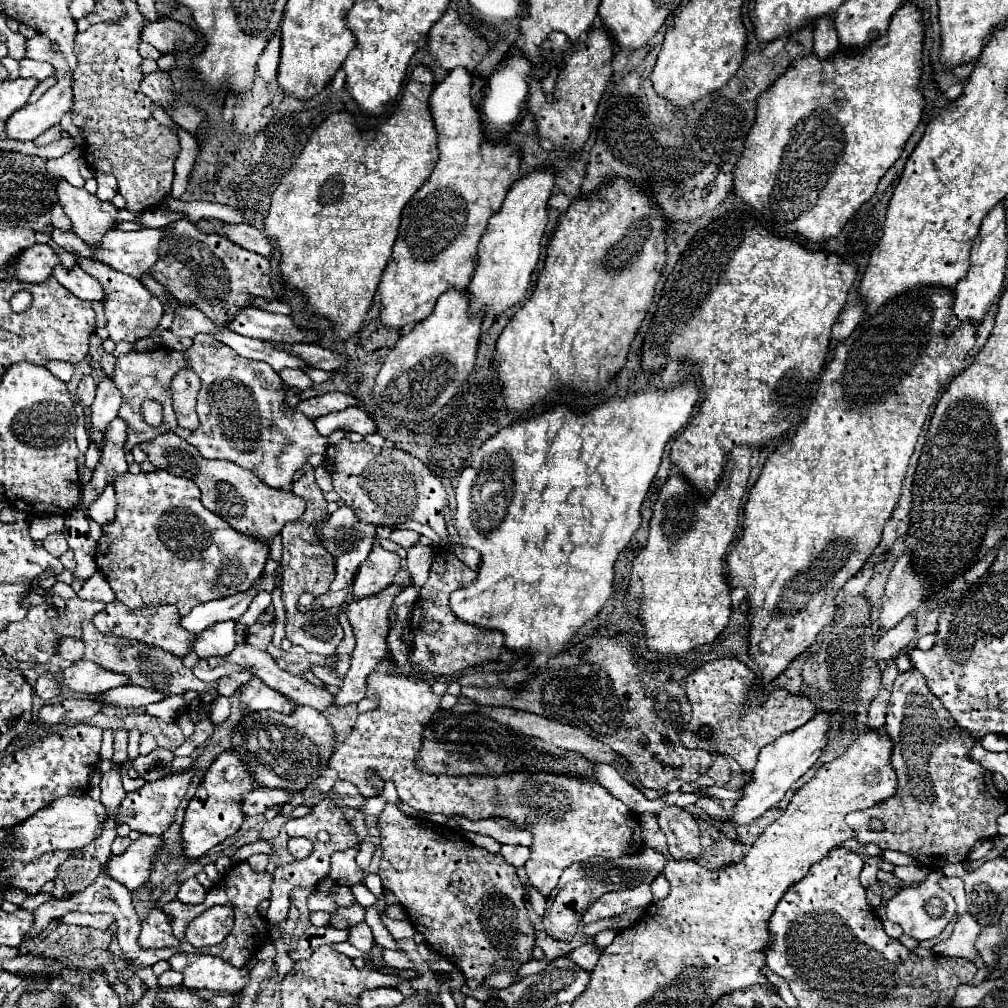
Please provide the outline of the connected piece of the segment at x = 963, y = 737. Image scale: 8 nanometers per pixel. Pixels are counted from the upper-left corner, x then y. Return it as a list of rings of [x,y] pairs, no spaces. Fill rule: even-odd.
[[[908,670],[898,674],[892,686],[884,728],[892,742],[890,762],[898,778],[898,788],[896,788],[896,794],[890,796],[888,800],[878,802],[866,810],[850,812],[846,816],[846,824],[854,830],[854,838],[860,844],[874,842],[882,850],[906,852],[930,870],[938,870],[946,864],[964,862],[968,858],[970,848],[978,840],[994,838],[998,834],[996,818],[1006,814],[1006,800],[1004,800],[1004,794],[998,792],[994,784],[994,774],[990,772],[990,780],[988,780],[988,770],[982,768],[978,762],[972,762],[970,758],[970,750],[978,744],[978,740],[972,734],[968,734],[962,726],[956,724],[956,720],[942,706],[942,702],[928,690],[926,680],[918,670]],[[870,818],[880,818],[884,822],[884,830],[872,832],[868,828]]]

